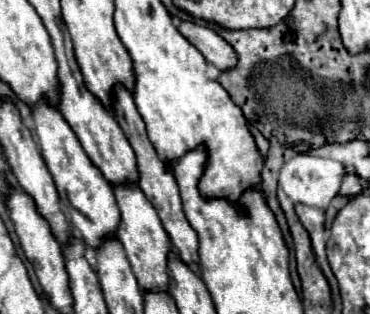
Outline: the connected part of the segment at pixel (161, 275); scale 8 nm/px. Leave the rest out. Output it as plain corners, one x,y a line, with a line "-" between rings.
135,182
127,184
115,184
113,186
117,206
121,212
121,220
117,226
117,238
121,240
127,258
131,262
133,274
137,276
137,282
141,290
167,290
167,254
171,252
171,242
167,232
163,230
163,224
159,222
159,216
155,214
155,208
145,198
145,194
139,190

